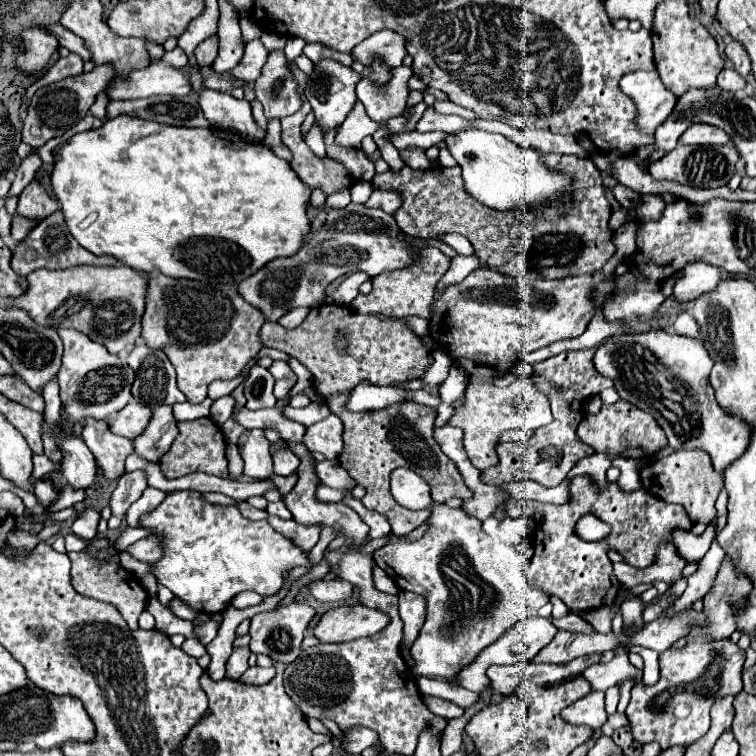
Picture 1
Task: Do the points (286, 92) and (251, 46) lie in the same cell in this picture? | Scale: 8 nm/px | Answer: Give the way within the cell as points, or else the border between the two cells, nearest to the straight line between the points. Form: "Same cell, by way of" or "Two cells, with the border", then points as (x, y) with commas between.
Two cells, with the border (251, 84), (253, 82), (256, 82), (256, 79), (260, 77), (262, 67), (264, 67), (264, 65), (266, 64), (269, 54)

